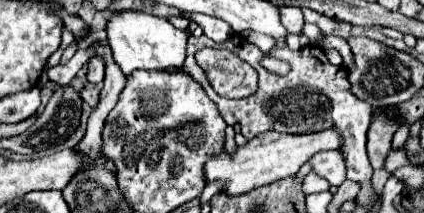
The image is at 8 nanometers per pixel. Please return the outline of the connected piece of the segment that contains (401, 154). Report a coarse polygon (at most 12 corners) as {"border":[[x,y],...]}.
{"border":[[391,149],[385,161],[385,171],[407,165],[407,153],[403,149]]}

